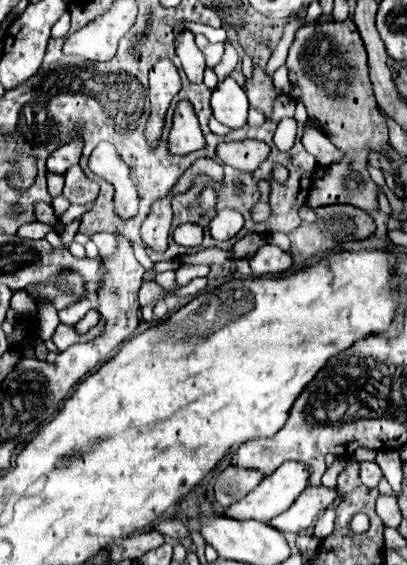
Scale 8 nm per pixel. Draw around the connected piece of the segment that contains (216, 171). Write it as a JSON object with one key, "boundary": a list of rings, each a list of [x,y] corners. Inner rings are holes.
{"boundary":[[[198,158],[184,174],[182,178],[174,184],[174,190],[172,192],[186,192],[188,190],[188,184],[198,176],[198,174],[204,174],[208,176],[212,182],[220,182],[224,178],[222,174],[222,166],[216,162],[216,160],[210,160],[210,158]]]}

